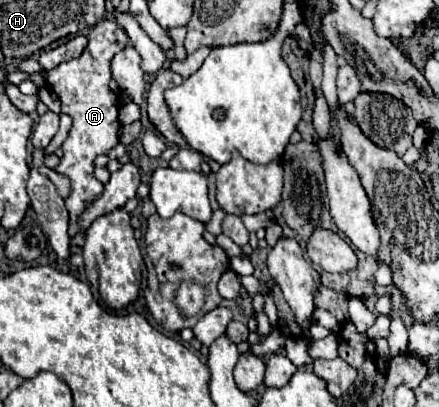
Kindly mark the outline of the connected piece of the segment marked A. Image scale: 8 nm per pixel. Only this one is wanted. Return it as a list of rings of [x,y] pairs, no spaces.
[[[103,18],[101,22],[97,22],[97,26],[89,28],[87,36],[89,36],[89,46],[79,58],[61,62],[53,70],[45,72],[45,80],[47,84],[51,84],[51,92],[61,102],[61,112],[69,114],[73,120],[71,132],[63,142],[61,164],[55,168],[57,172],[69,176],[73,184],[73,192],[65,200],[65,206],[71,214],[73,230],[77,230],[77,218],[85,212],[89,204],[93,204],[99,198],[103,190],[103,184],[93,178],[93,160],[99,154],[107,154],[119,142],[117,114],[121,106],[119,104],[121,90],[111,76],[111,58],[117,52],[121,52],[129,42],[129,36],[125,34],[125,30],[121,30],[121,26],[109,18]]]

